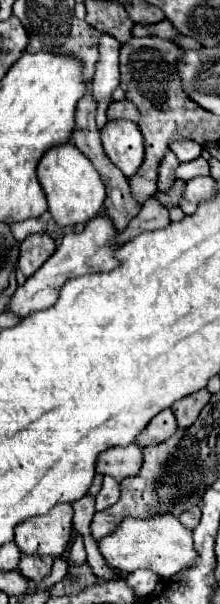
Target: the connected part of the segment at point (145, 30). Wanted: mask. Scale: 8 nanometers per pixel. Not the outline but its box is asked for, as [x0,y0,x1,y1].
[133,20,183,40]

